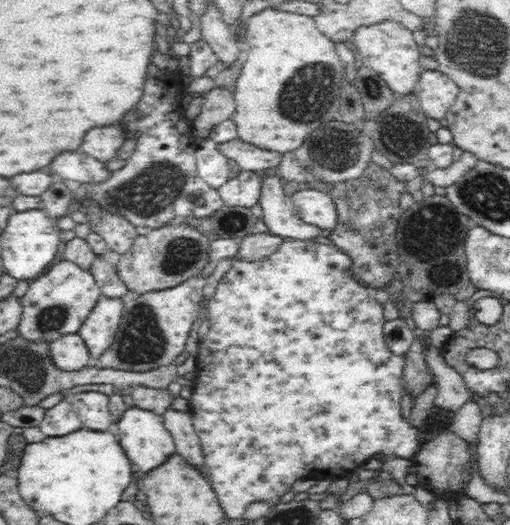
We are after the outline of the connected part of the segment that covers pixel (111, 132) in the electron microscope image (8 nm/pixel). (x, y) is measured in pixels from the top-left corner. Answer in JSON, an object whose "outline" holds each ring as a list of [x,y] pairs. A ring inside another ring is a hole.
{"outline":[[[114,124],[114,126],[88,130],[80,148],[98,161],[106,162],[112,160],[125,140],[121,126],[117,124]]]}

